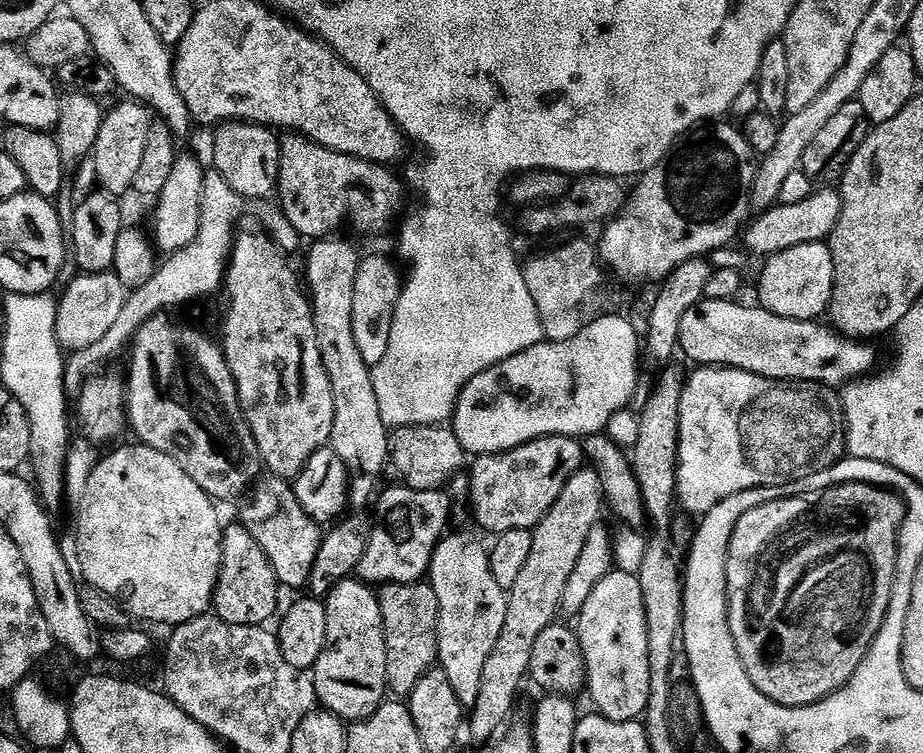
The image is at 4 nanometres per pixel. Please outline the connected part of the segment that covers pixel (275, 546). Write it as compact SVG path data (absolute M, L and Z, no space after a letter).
M264 474L247 489L240 502L239 523L250 530L250 534L254 534L254 542L262 546L276 575L276 583L285 589L303 589L307 585L314 558L318 556L322 528L302 510L295 487L285 477Z

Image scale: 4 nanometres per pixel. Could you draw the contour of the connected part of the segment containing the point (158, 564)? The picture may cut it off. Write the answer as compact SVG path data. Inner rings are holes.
M136 442L133 445L133 448L118 449L113 456L108 456L105 460L103 457L90 474L90 482L86 482L86 490L79 497L80 513L76 516L74 535L78 542L78 562L82 562L83 583L94 586L98 590L102 590L102 594L117 600L128 611L129 616L137 621L149 620L152 624L175 626L182 622L190 622L199 616L207 616L212 608L212 595L216 592L222 562L224 528L222 523L220 524L219 514L216 513L217 505L212 497L206 494L206 490L202 490L202 486L198 486L198 482L194 482L194 478L190 478L190 474L186 474L186 470L182 470L182 466L178 466L178 462L174 462L174 458L162 454L162 450L148 447L147 444Z

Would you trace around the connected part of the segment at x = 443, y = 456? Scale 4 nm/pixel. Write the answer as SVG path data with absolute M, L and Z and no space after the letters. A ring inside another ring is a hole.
M414 424L410 427L395 428L388 437L388 457L391 467L400 476L405 487L414 490L439 491L456 472L466 464L466 453L454 434L453 429L441 425Z

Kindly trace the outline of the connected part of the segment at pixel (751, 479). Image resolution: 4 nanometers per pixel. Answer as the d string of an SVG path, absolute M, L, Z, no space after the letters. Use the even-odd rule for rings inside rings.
M700 366L695 369L692 377L688 376L678 406L678 460L676 462L676 500L688 512L703 514L714 510L722 498L730 498L730 494L742 494L742 490L754 490L755 488L779 488L784 484L802 482L810 474L818 470L826 470L830 465L837 464L845 455L846 445L843 441L844 422L839 411L828 408L827 404L815 393L815 389L804 382L785 382L783 380L771 380L765 376L759 376L753 372L743 372L740 368L726 368L723 366Z

